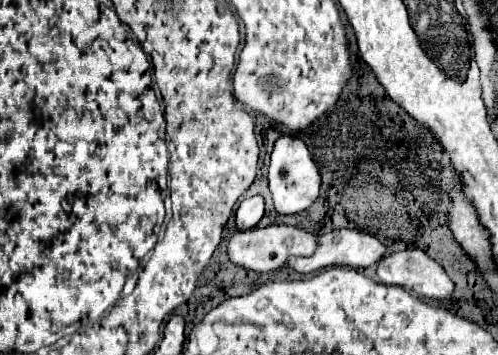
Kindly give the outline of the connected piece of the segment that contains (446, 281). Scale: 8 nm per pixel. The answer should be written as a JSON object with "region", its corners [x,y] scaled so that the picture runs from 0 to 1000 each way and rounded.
{"region":[[[845,701],[773,718],[757,741],[757,775],[773,803],[805,803],[861,842],[894,842],[910,825],[910,792],[894,758]]]}

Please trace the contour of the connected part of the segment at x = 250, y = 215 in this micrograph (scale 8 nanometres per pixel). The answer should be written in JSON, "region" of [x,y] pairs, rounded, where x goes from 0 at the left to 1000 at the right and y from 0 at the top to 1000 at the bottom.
{"region":[[[524,549],[492,561],[476,589],[476,645],[492,651],[512,639],[532,600],[532,561]]]}

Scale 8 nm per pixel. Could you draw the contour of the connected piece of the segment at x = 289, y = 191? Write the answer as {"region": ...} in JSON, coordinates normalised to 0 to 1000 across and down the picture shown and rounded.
{"region":[[[564,380],[548,414],[544,459],[540,459],[540,532],[548,544],[552,594],[560,606],[592,606],[620,589],[641,555],[645,499],[633,454],[624,448],[616,408],[584,380]]]}

